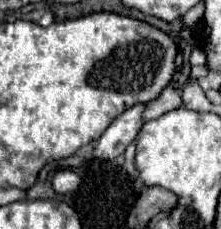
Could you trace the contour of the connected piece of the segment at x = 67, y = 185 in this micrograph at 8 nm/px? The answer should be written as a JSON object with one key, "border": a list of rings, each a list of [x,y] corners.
{"border":[[[59,169],[55,173],[55,177],[53,177],[53,183],[55,183],[55,191],[57,193],[71,193],[81,185],[81,177],[75,171]]]}

